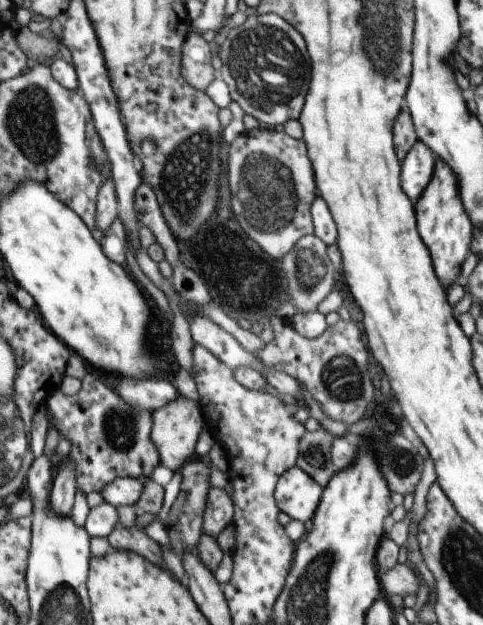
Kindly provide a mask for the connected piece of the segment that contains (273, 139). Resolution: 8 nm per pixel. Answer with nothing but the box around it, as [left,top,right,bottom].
[229,126,317,260]

